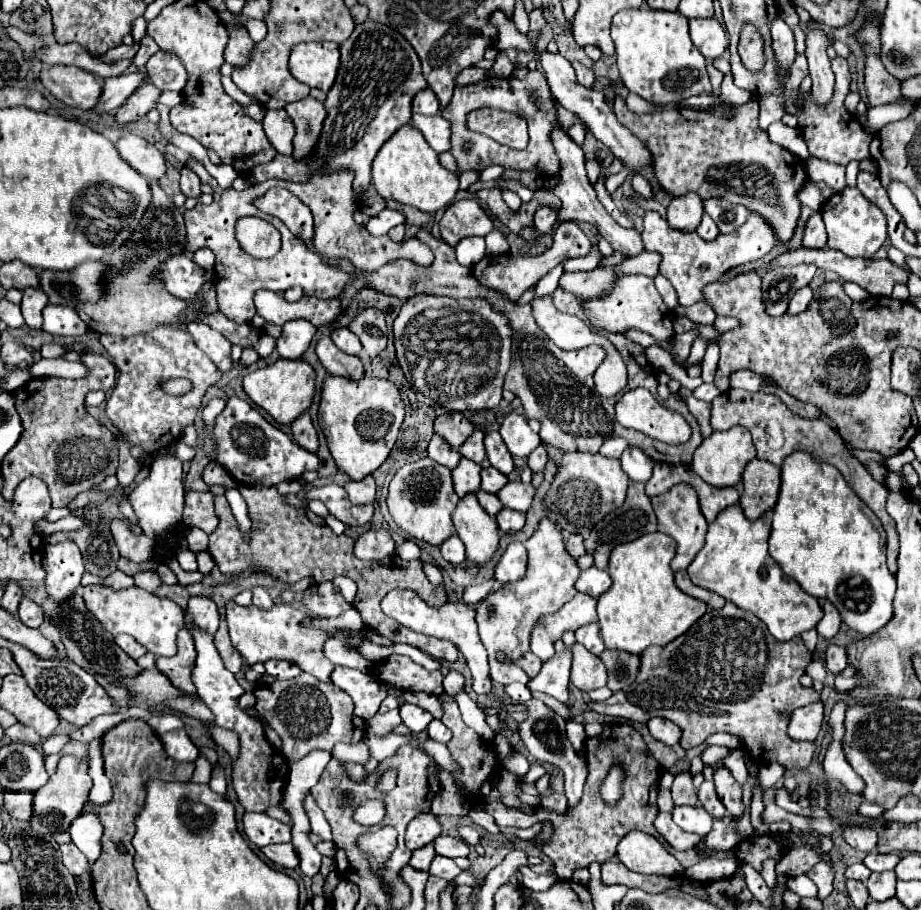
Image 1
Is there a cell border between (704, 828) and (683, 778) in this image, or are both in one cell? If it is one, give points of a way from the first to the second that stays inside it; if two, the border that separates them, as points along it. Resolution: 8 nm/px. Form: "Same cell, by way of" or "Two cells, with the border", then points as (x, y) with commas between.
Two cells, with the border (674, 807), (684, 805), (698, 806), (699, 804)

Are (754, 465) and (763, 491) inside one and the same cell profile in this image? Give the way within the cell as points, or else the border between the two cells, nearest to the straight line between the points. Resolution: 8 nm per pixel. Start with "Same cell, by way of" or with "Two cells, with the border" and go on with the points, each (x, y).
Same cell, by way of (764, 483)

